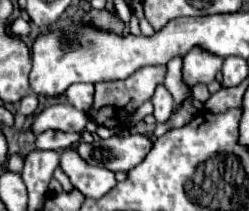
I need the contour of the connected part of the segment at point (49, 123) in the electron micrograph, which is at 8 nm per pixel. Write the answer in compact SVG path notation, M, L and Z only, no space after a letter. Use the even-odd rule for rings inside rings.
M54 103L46 107L40 115L36 115L32 123L32 131L38 135L46 129L54 131L66 131L66 133L82 133L88 123L88 115L84 111L74 109L72 105Z

